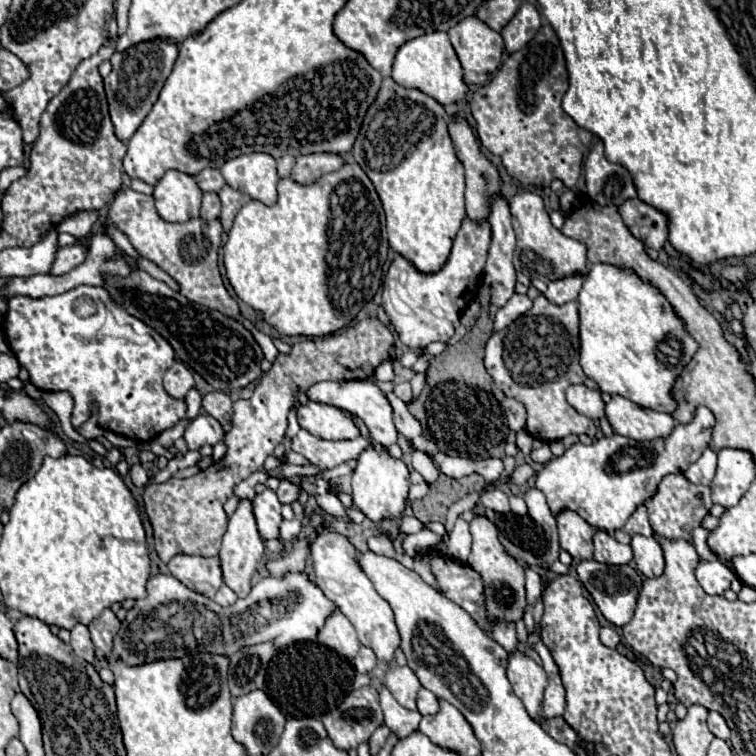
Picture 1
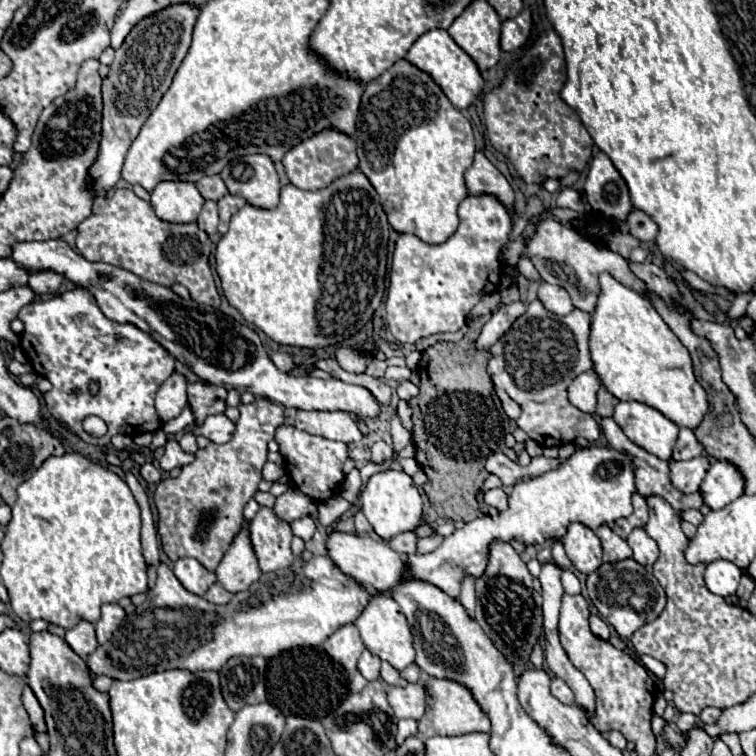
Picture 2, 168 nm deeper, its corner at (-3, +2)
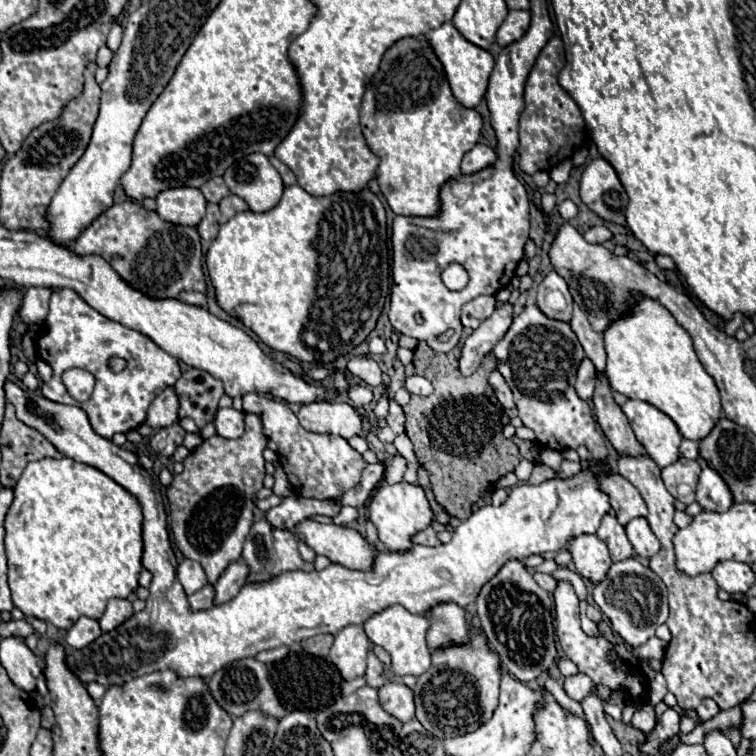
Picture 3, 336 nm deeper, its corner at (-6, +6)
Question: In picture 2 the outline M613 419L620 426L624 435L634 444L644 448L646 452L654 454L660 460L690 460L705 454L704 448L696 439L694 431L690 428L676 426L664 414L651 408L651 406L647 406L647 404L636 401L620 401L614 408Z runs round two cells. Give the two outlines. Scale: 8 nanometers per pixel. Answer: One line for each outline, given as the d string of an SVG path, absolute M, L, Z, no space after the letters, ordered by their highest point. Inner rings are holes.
M620 401L613 419L634 444L660 460L672 459L679 427L655 408L636 401Z
M679 427L679 435L674 446L672 459L676 461L690 460L704 454L704 448L696 439L694 431L690 428Z

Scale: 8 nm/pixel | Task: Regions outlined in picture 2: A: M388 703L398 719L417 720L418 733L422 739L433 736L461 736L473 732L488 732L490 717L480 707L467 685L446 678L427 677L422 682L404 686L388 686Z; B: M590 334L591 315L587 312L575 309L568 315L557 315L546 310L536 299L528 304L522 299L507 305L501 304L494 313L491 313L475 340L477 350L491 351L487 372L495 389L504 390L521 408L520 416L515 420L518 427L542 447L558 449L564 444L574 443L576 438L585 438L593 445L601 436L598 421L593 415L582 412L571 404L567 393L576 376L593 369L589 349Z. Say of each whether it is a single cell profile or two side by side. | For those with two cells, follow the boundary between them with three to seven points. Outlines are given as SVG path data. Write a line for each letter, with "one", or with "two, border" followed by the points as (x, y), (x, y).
A: two, border (422, 682), (424, 710), (419, 720)
B: two, border (527, 304), (526, 309), (501, 335), (491, 350)

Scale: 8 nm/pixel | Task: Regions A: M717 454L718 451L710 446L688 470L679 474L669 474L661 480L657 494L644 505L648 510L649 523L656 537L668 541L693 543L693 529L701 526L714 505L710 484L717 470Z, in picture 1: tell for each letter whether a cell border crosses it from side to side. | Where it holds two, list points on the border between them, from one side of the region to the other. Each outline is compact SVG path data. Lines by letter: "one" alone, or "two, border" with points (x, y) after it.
A: two, border (681, 473), (694, 483), (709, 486)

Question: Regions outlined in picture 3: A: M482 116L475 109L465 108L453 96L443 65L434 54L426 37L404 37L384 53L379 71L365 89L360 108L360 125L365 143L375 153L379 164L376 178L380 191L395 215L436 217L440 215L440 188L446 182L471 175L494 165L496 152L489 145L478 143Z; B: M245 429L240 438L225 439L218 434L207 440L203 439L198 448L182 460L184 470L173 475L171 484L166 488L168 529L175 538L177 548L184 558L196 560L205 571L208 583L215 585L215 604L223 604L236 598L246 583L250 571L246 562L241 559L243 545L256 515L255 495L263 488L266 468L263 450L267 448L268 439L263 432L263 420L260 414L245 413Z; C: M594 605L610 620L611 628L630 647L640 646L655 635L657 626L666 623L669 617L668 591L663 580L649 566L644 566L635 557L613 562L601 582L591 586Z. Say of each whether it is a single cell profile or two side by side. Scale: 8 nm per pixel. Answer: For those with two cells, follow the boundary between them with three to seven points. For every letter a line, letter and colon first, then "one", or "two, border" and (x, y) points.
A: two, border (477, 142), (462, 157), (459, 167), (462, 174)
B: two, border (240, 559), (234, 559), (221, 573), (215, 584)
C: one

